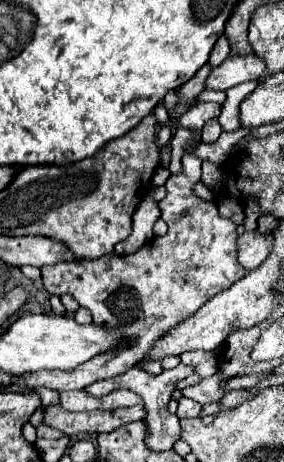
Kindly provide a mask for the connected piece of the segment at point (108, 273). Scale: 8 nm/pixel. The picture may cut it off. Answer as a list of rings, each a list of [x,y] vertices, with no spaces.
[[[193,130],[193,134],[195,142],[187,146],[183,154],[183,172],[167,180],[167,196],[159,202],[159,208],[165,212],[165,222],[169,226],[165,236],[149,240],[129,256],[107,254],[97,260],[59,262],[55,266],[41,268],[41,280],[49,294],[71,294],[79,306],[93,314],[93,324],[105,328],[123,328],[129,336],[133,336],[133,341],[120,344],[107,354],[95,356],[71,372],[45,370],[25,374],[19,378],[19,386],[45,386],[65,392],[81,390],[97,380],[123,374],[141,362],[141,356],[145,356],[149,348],[161,336],[165,336],[165,332],[169,332],[169,328],[177,326],[193,312],[197,312],[205,300],[211,300],[215,294],[227,290],[231,284],[245,276],[245,268],[241,268],[237,262],[237,226],[229,218],[221,218],[213,202],[209,204],[197,198],[191,190],[191,186],[201,180],[203,162],[195,156],[195,146],[201,142],[201,132]]]

